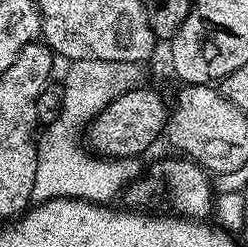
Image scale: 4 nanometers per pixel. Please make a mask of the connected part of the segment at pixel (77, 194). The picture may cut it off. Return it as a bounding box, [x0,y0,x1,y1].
[33,61,142,203]

